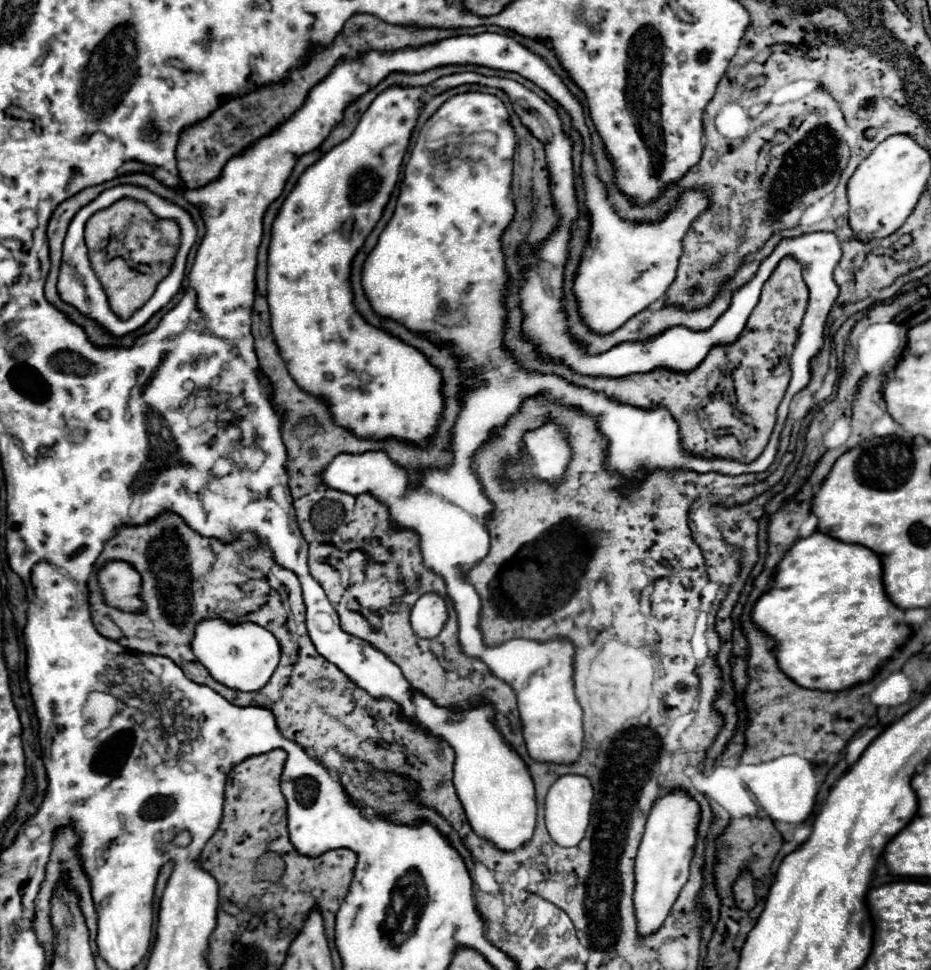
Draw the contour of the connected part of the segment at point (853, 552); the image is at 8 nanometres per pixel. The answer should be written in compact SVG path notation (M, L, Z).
M823 532L799 538L789 548L777 566L775 586L753 608L753 622L777 640L781 670L803 688L815 690L845 690L873 680L881 664L913 636L913 628L905 622L905 612L887 598L883 588L881 556L861 544L845 544Z

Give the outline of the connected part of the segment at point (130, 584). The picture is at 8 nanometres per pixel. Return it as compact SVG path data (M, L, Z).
M105 564L99 570L97 582L107 604L113 608L125 608L131 612L141 612L141 574L129 564Z

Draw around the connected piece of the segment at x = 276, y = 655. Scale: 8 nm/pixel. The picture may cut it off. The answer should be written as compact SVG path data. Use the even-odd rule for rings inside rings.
M221 618L201 620L201 624L197 624L191 648L193 654L197 654L197 660L209 670L209 674L217 682L243 692L263 688L281 660L281 648L277 644L277 638L267 628L261 628L255 622L229 624Z

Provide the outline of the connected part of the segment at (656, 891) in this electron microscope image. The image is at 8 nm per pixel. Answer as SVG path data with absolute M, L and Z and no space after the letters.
M677 786L655 800L635 860L633 900L635 900L637 928L641 934L651 934L663 924L681 888L689 880L689 866L697 846L699 824L701 824L701 806L685 788Z

